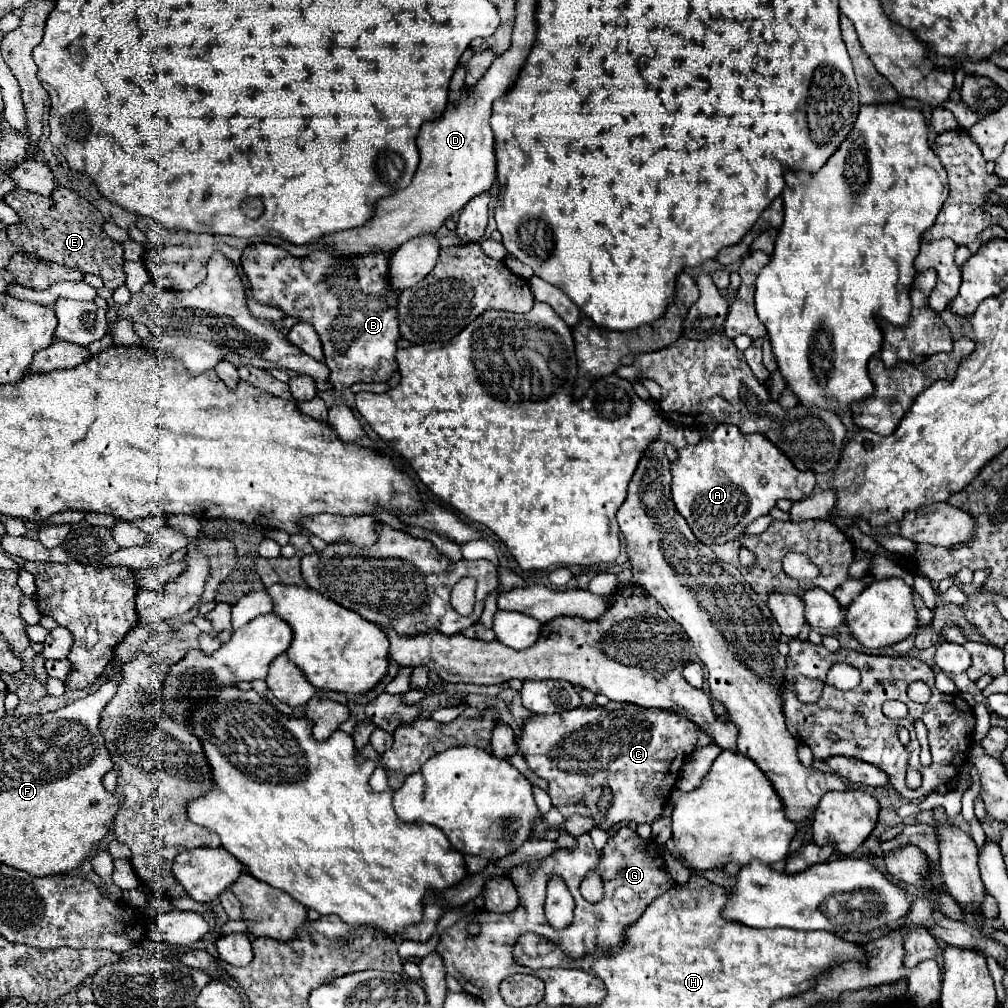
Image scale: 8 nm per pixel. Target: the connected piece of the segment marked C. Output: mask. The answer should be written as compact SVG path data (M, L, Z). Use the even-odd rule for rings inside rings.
M610 702L606 706L590 704L548 716L532 716L526 720L522 736L518 738L518 750L526 758L530 770L548 782L548 794L552 796L554 806L572 804L574 800L582 798L590 808L590 816L602 830L608 830L612 828L612 824L620 822L652 824L652 820L660 816L662 806L666 804L668 794L678 780L678 772L682 768L684 758L694 752L694 748L696 728L688 718L672 710L640 708L636 704L618 702ZM604 786L612 790L612 800L608 810L600 812L600 792L596 792L596 788Z

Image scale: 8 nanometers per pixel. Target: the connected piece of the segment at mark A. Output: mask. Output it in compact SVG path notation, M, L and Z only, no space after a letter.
M718 424L708 438L680 448L680 458L672 464L674 506L694 536L708 546L736 540L750 522L766 516L780 498L798 502L810 496L814 484L814 472L796 470L766 436L744 434L732 424Z

